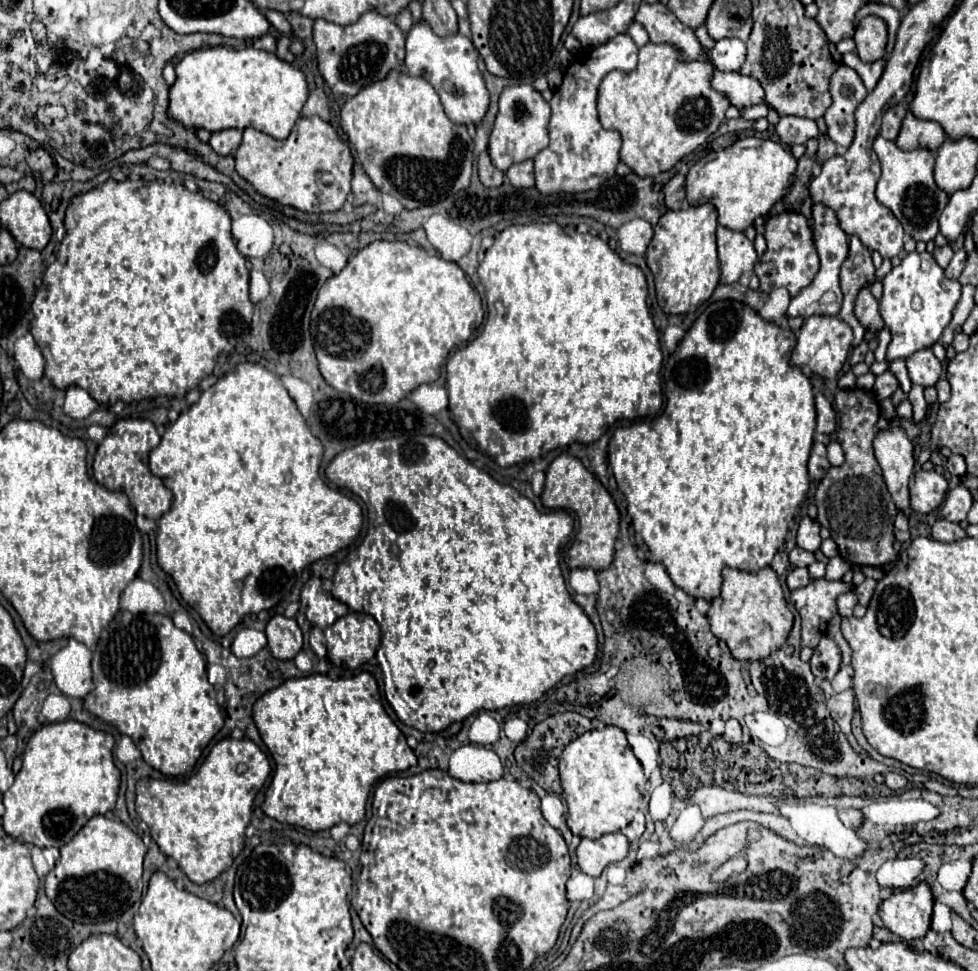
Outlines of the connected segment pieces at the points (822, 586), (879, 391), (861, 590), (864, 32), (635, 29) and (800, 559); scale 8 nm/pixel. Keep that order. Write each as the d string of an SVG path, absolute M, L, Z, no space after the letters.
M818 578L790 594L790 602L802 618L802 646L816 648L826 634L828 620L836 614L836 598L844 592L852 592L852 584Z
M888 372L888 374L882 374L876 378L876 384L874 384L874 392L876 392L876 400L884 400L884 398L890 398L894 394L894 390L898 388L898 380Z
M866 578L860 586L856 586L854 588L854 594L858 596L858 604L866 606L870 602L870 598L872 598L874 588L876 588L876 580L872 580L872 578Z
M866 16L858 22L854 32L856 54L862 62L876 62L884 56L886 24L878 16Z
M632 22L630 28L626 30L626 34L632 36L632 40L636 42L638 48L642 48L644 44L648 44L648 32L646 32L646 28L640 22Z
M796 546L796 548L790 552L790 562L792 562L792 566L810 566L814 560L816 560L816 556L814 556L812 552L804 550L804 548L798 548L798 546Z

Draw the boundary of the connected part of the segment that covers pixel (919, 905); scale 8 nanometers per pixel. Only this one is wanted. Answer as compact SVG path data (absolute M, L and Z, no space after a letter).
M926 882L894 892L880 906L884 928L904 940L916 940L930 930L934 896Z

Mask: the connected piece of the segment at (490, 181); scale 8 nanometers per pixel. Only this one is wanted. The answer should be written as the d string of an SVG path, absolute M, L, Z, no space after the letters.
M486 152L480 154L480 160L478 160L478 178L486 188L498 188L504 180L504 174L498 168L494 168Z

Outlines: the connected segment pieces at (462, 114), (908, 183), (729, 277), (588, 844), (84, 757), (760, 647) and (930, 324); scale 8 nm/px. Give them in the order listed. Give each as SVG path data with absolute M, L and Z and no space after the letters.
M424 20L416 22L412 30L406 34L404 64L408 68L408 74L428 80L440 96L450 120L460 126L480 126L490 106L490 92L486 88L482 72L478 70L478 58L480 54L470 38L460 34L440 38Z
M878 136L874 140L874 152L882 164L882 176L876 186L876 198L898 218L904 232L916 242L930 242L938 234L938 218L948 202L948 196L934 182L934 154L916 148L916 150L900 150L894 142Z
M718 226L718 260L722 270L722 282L732 284L746 272L750 274L756 264L754 244L742 234Z
M620 832L602 836L600 840L582 838L580 846L576 848L578 866L580 866L580 870L586 872L588 876L598 878L608 864L620 862L622 858L626 858L628 848L630 848L630 842L628 842L628 838L626 838L624 834L620 834Z
M76 720L42 726L34 732L22 754L22 770L4 792L6 812L2 826L8 836L34 846L64 846L96 814L114 808L120 770L112 760L114 738Z
M766 566L756 574L734 568L722 570L722 592L710 602L708 620L712 634L722 640L738 660L766 660L780 648L794 624L794 614L776 578L776 572Z
M910 252L898 266L894 266L886 274L886 278L882 280L884 294L880 300L880 316L884 320L884 326L892 334L886 354L888 360L908 358L916 350L930 348L942 336L944 328L950 324L952 310L960 300L960 284L956 280L944 278L946 276L938 268L930 252Z

